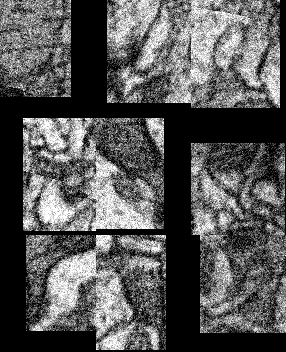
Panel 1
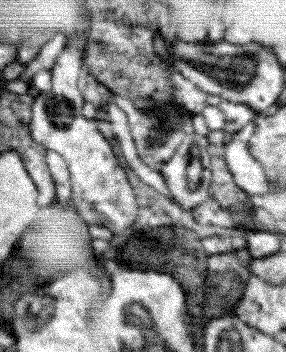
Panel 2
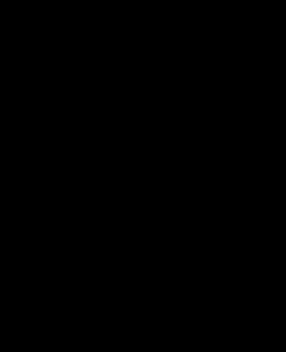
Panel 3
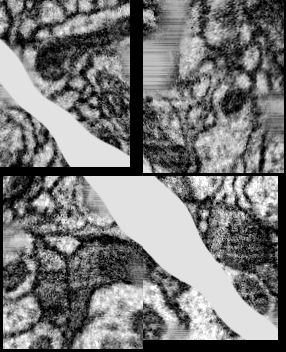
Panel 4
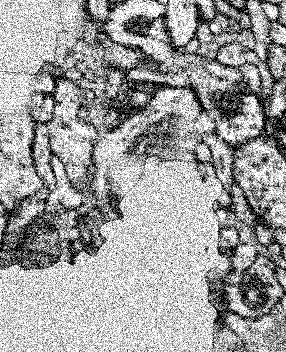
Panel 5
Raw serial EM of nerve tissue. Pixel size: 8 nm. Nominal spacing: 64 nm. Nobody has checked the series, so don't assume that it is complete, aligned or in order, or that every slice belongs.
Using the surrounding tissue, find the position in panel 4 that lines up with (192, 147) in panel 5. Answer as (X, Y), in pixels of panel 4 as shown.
(92, 107)

